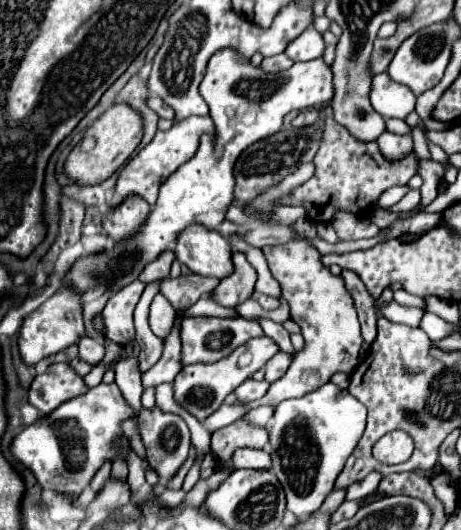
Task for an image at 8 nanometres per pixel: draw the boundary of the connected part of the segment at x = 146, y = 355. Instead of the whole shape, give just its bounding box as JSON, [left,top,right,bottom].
[133,281,163,373]

